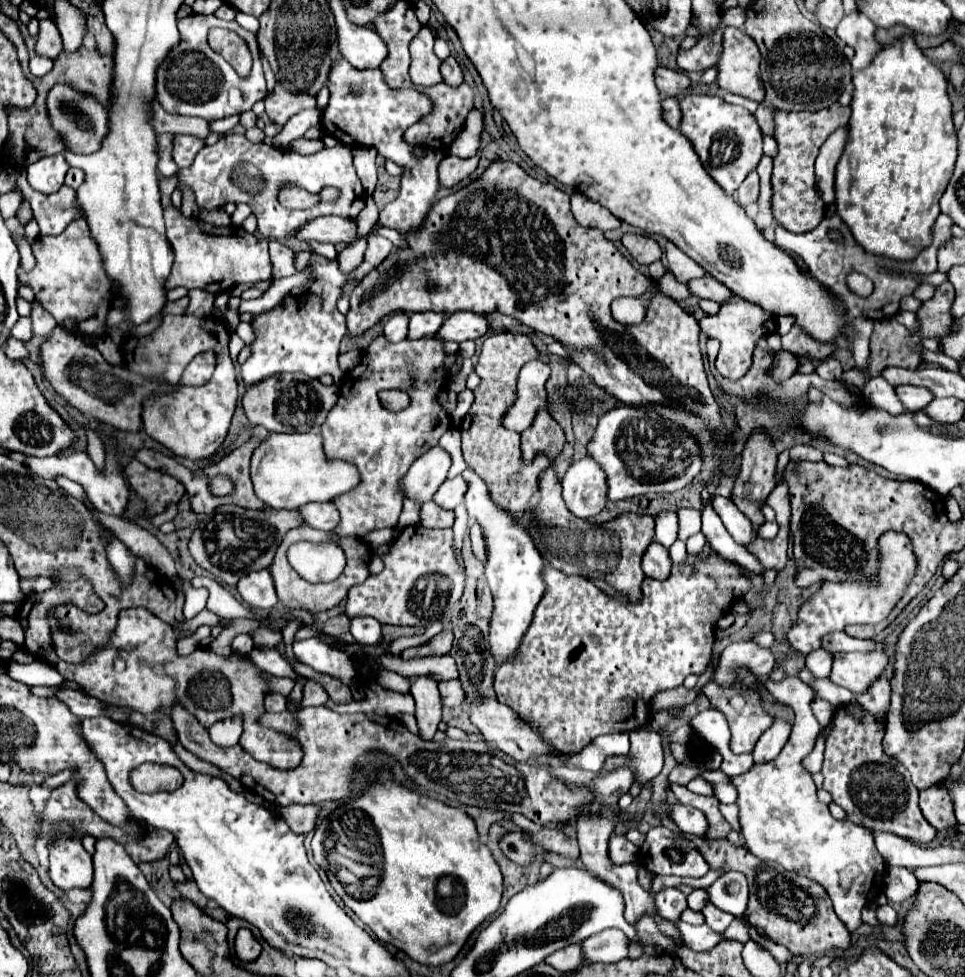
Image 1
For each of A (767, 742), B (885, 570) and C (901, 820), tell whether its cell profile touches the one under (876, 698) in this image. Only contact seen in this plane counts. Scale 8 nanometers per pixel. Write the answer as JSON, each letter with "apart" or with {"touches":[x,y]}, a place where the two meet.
{"A":"apart","B":"apart","C":{"touches":[875,719]}}

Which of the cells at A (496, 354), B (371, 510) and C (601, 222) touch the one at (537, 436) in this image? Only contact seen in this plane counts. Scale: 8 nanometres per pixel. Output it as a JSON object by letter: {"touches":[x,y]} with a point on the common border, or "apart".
{"A":{"touches":[534,458]},"B":"apart","C":"apart"}

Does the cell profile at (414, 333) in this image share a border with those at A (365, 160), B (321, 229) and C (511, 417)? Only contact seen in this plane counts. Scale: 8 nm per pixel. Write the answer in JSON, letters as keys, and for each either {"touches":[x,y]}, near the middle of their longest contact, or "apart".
{"A":"apart","B":"apart","C":"apart"}

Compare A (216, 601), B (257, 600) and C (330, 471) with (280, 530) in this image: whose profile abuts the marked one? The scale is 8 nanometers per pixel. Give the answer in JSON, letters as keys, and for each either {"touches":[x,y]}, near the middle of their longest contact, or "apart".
{"A":{"touches":[218,580]},"B":{"touches":[248,572]},"C":{"touches":[280,508]}}

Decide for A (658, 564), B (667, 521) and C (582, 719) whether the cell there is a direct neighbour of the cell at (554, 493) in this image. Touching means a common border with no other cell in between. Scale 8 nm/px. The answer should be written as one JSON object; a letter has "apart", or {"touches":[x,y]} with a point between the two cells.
{"A":{"touches":[641,560]},"B":{"touches":[653,529]},"C":{"touches":[569,574]}}

